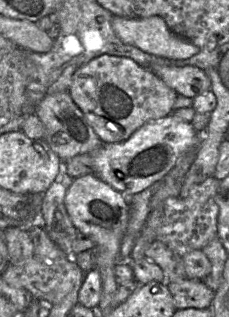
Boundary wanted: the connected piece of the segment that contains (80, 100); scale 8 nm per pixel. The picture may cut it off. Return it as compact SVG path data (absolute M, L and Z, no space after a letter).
M109 54L93 58L78 68L69 93L103 143L125 141L145 123L168 116L177 97L151 69L130 58Z

